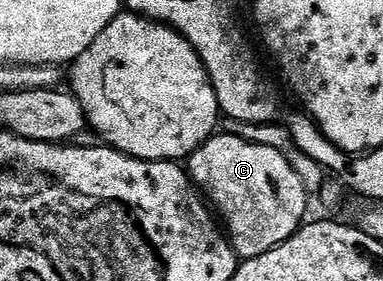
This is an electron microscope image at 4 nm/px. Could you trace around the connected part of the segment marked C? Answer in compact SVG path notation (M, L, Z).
M215 133L194 150L194 154L189 156L189 163L188 174L193 179L195 187L204 192L205 198L213 204L216 211L218 206L217 214L220 219L222 214L221 222L228 232L229 241L234 246L239 260L260 257L260 253L268 253L268 249L288 241L288 237L295 235L307 218L308 194L301 184L300 177L281 151L268 148L266 145L254 144L240 136Z

